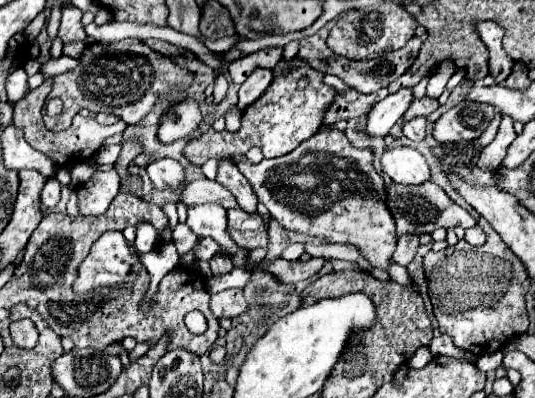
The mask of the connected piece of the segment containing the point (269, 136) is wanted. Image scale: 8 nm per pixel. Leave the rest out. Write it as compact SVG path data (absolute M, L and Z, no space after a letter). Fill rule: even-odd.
M295 56L293 60L281 60L273 68L273 82L269 84L265 94L243 110L241 128L235 134L229 132L229 130L217 132L213 128L209 128L207 132L203 132L201 136L193 138L187 144L185 156L193 164L201 166L209 158L219 160L219 158L225 158L225 156L247 154L247 150L253 148L253 146L259 146L263 150L265 158L277 158L277 156L289 154L293 148L297 148L303 140L311 138L321 128L325 112L329 110L331 102L337 96L337 92L331 86L323 84L323 76L325 74L311 68L299 56ZM305 74L311 78L311 88L307 90L307 94L299 92L299 88L297 88L297 80Z

